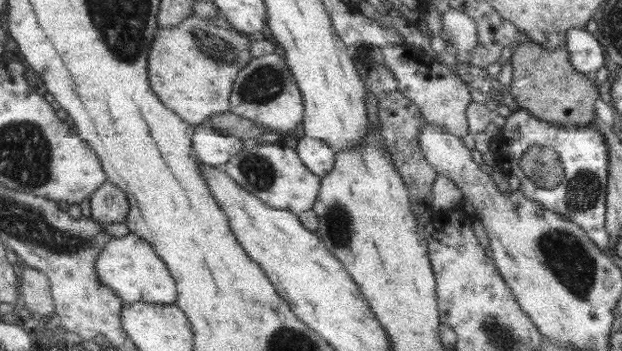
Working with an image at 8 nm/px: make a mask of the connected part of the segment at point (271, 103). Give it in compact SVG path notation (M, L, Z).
M275 53L254 59L246 70L242 70L231 96L231 105L236 114L278 132L295 130L306 118L305 94L298 79L290 69L286 56Z

